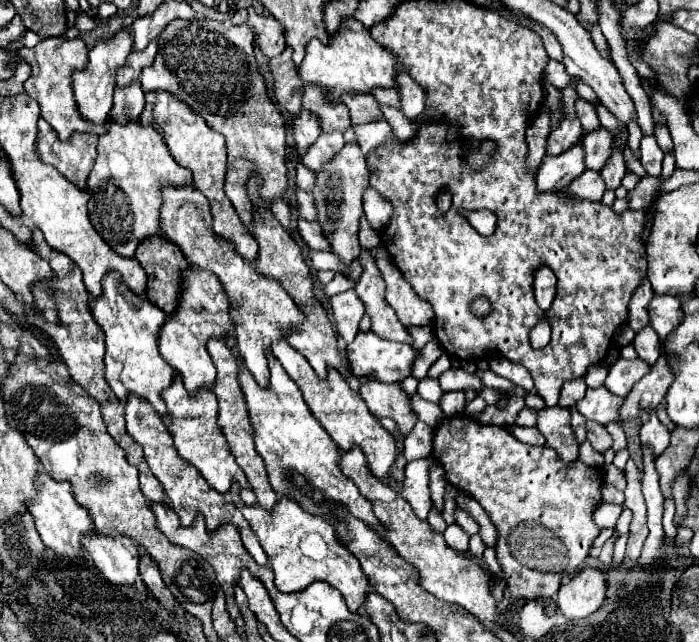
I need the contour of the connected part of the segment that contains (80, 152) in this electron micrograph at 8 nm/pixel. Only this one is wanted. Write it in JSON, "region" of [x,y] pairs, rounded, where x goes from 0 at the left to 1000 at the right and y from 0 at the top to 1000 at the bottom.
{"region":[[[57,184],[54,190],[54,215],[52,237],[60,252],[86,265],[92,277],[109,287],[114,296],[123,293],[126,271],[137,249],[137,221],[134,209],[109,209],[103,212],[103,224],[92,224],[83,218],[80,202]]]}

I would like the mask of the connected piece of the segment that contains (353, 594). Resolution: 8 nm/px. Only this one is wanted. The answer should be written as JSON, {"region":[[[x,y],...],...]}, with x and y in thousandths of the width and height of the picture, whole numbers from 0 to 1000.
{"region":[[[332,754],[329,773],[338,791],[349,801],[349,807],[361,819],[378,860],[383,863],[386,885],[392,888],[395,897],[392,907],[395,916],[401,916],[401,922],[426,922],[443,913],[446,907],[461,903],[489,922],[489,931],[495,935],[504,953],[515,953],[518,941],[524,938],[529,910],[509,866],[504,866],[504,860],[484,841],[478,816],[458,804],[435,798],[423,782],[412,776],[401,776],[389,798],[378,798],[378,791],[372,788],[358,791],[343,779],[343,754]]]}

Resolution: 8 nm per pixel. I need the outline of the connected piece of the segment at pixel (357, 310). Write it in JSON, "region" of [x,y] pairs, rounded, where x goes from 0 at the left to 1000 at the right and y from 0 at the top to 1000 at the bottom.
{"region":[[[495,452],[489,458],[475,461],[472,474],[484,520],[492,526],[495,536],[501,536],[509,526],[515,495],[521,492],[521,470],[506,452]]]}

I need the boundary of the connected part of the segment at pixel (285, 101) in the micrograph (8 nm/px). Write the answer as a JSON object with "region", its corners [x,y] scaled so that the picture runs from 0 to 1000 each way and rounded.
{"region":[[[412,72],[401,87],[392,87],[386,93],[386,106],[392,115],[392,153],[395,159],[412,171],[415,178],[429,178],[432,171],[432,146],[435,146],[435,128],[418,100],[418,75]]]}

